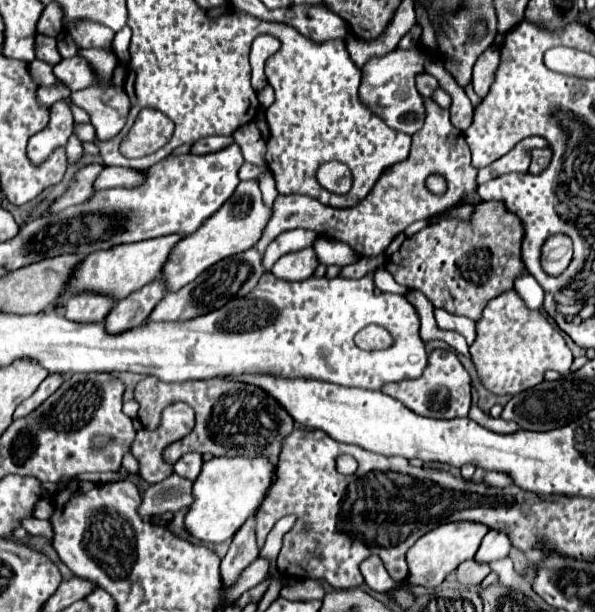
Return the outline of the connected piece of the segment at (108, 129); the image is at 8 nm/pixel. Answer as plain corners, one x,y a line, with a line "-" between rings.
95,85
95,89
75,91
71,93
71,101
91,115
91,125
99,141
113,139
125,127
131,109
127,93
113,85

